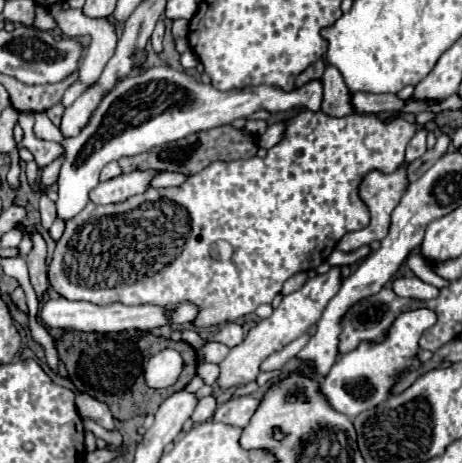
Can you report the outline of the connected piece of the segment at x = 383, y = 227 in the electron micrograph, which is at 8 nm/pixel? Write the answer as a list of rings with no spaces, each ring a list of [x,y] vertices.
[[[397,169],[393,173],[383,173],[383,171],[371,171],[369,175],[365,175],[365,179],[361,179],[361,187],[359,187],[359,195],[361,195],[361,201],[367,205],[369,209],[369,215],[371,215],[371,223],[369,227],[361,229],[361,231],[353,231],[349,235],[343,235],[337,243],[335,249],[339,251],[355,251],[363,245],[371,245],[373,241],[381,241],[385,239],[385,235],[389,233],[389,221],[391,221],[391,211],[397,207],[401,195],[405,193],[407,189],[407,175],[405,175],[405,169]]]

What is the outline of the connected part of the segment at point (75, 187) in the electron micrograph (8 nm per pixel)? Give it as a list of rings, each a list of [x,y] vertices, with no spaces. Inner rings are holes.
[[[151,67],[133,77],[121,79],[99,103],[95,115],[87,127],[71,139],[63,139],[65,163],[59,173],[59,199],[57,217],[69,221],[89,201],[89,191],[97,187],[99,173],[109,161],[145,153],[157,145],[183,139],[197,131],[209,131],[213,127],[227,125],[235,119],[249,117],[251,113],[265,109],[271,113],[291,111],[303,105],[309,111],[319,111],[323,99],[321,81],[309,81],[301,89],[281,91],[279,87],[245,87],[237,91],[217,91],[213,85],[199,83],[185,71],[173,67]]]

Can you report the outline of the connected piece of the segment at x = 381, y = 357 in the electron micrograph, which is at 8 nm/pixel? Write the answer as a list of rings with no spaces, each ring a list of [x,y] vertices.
[[[427,307],[407,311],[395,321],[385,343],[361,343],[345,357],[341,355],[321,383],[321,391],[327,397],[327,403],[347,417],[357,417],[361,411],[373,409],[381,401],[385,401],[389,397],[391,385],[395,383],[395,373],[401,369],[415,369],[419,365],[419,361],[415,359],[415,355],[419,353],[417,341],[425,329],[435,325],[435,321],[435,313]]]

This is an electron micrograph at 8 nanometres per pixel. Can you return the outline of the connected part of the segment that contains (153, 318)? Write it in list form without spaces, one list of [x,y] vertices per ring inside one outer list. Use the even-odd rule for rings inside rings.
[[[45,299],[39,307],[39,321],[49,329],[71,329],[71,331],[97,331],[97,333],[113,333],[113,331],[127,331],[127,329],[139,329],[139,331],[151,331],[155,327],[161,327],[165,323],[181,325],[191,323],[197,315],[197,309],[191,303],[183,303],[177,307],[155,307],[155,305],[143,305],[143,307],[127,307],[121,303],[111,303],[105,307],[87,303],[87,301],[69,301],[69,299]]]

